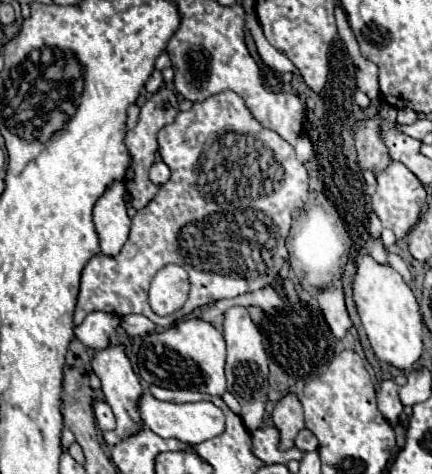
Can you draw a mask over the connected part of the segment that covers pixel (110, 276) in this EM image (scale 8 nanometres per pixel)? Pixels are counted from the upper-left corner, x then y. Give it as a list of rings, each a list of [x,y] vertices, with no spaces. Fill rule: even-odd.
[[[235,92],[215,94],[205,102],[193,104],[187,112],[179,112],[175,120],[159,132],[159,152],[171,168],[171,178],[161,184],[155,198],[137,212],[129,240],[121,252],[113,258],[97,254],[87,262],[75,308],[75,326],[79,326],[87,314],[103,310],[117,316],[143,314],[157,326],[169,328],[199,306],[271,286],[287,260],[285,238],[291,228],[291,214],[307,202],[309,176],[305,166],[295,158],[293,146],[277,132],[263,128]],[[167,264],[179,264],[187,270],[191,292],[179,312],[157,316],[147,302],[147,292],[157,270]]]

